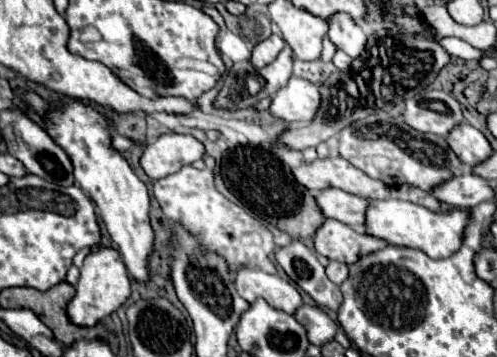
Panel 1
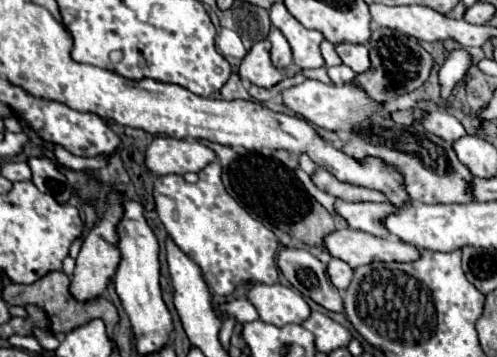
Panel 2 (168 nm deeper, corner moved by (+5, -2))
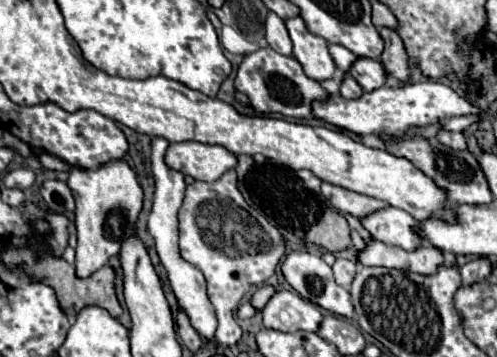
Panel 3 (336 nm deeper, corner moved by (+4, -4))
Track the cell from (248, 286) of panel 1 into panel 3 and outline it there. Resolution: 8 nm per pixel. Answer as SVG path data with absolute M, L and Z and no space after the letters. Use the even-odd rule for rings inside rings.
M275 291L263 309L263 325L285 333L293 331L317 331L321 323L321 311L303 301L295 291Z

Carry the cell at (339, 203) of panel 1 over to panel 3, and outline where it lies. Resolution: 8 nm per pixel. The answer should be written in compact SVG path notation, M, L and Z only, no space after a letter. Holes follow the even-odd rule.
M383 207L375 213L365 215L361 219L361 225L371 233L373 239L387 245L397 245L407 251L413 251L419 245L419 237L415 233L417 221L403 209Z

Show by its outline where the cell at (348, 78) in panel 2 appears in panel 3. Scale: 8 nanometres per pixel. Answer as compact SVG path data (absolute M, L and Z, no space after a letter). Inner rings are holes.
M345 75L345 79L341 81L341 95L345 99L355 99L355 97L361 97L361 93L363 93L361 85L351 75Z

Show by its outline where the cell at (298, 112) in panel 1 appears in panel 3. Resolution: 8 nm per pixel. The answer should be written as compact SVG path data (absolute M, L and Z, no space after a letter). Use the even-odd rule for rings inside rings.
M425 81L425 83L407 83L403 87L379 87L373 91L363 91L357 99L345 99L341 95L329 95L323 101L311 103L313 115L339 127L347 129L357 135L369 135L369 133L389 133L389 135L403 135L409 127L425 127L445 117L455 115L469 115L479 113L481 109L471 105L463 95L455 93L451 87L437 83L437 81Z

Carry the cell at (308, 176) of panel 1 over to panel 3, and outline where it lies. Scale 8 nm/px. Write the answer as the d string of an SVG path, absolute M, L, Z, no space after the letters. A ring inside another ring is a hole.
M321 183L321 193L339 209L339 211L347 211L351 215L355 215L357 219L377 211L377 209L383 209L387 203L385 201L379 201L375 197L367 197L367 195L361 195L361 193L355 193L355 191L349 191L349 189L343 189L343 187L337 187L337 185L331 185L331 183Z

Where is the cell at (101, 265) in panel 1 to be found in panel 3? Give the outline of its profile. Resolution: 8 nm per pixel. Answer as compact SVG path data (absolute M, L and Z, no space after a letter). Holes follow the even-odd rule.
M113 161L103 165L97 171L69 171L69 187L73 189L75 197L75 227L77 227L77 257L75 257L75 271L77 277L89 277L101 267L109 263L121 249L121 243L133 233L137 215L143 205L143 191L137 183L135 171L125 161ZM121 213L121 235L113 231L109 225L109 215Z

